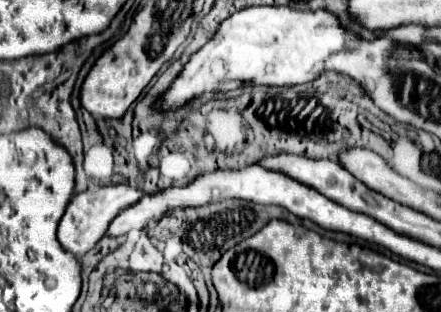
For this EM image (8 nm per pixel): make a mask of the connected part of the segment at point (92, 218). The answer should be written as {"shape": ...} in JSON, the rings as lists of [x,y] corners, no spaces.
{"shape":[[[127,183],[103,185],[97,189],[87,189],[83,193],[73,195],[73,199],[65,209],[65,215],[61,217],[59,231],[57,231],[57,239],[61,247],[81,259],[105,235],[105,227],[109,227],[109,221],[113,221],[113,217],[117,217],[117,213],[121,213],[123,209],[135,205],[143,195],[145,193],[141,189],[135,189],[133,185],[127,185]]]}

